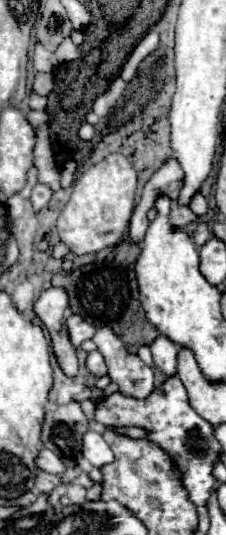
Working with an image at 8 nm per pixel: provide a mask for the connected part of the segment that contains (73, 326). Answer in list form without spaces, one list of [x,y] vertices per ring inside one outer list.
[[[74,314],[68,320],[68,332],[70,332],[70,340],[74,340],[74,346],[78,348],[84,340],[88,340],[88,338],[94,336],[96,326],[90,320],[86,320],[84,316]]]

